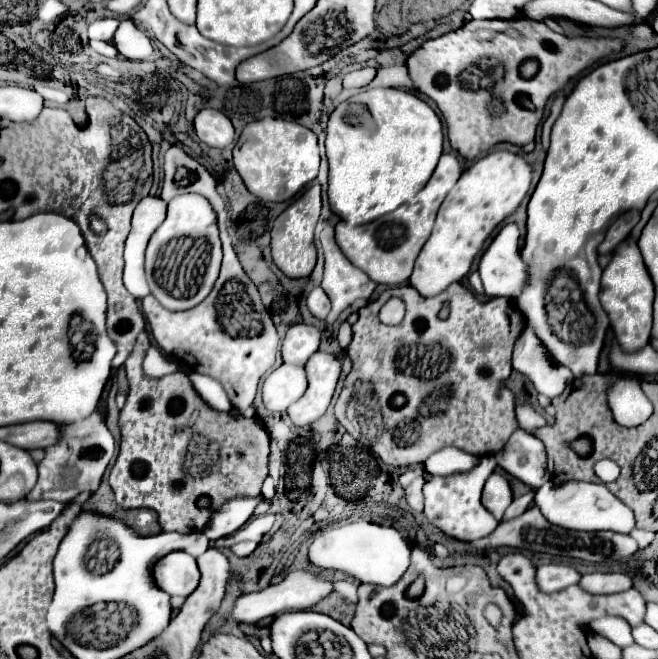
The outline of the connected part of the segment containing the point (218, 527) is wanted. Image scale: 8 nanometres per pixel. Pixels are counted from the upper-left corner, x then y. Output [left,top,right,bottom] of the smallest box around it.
[204,498,258,542]

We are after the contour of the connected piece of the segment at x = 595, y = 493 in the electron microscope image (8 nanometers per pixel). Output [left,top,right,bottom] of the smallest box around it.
[534,480,634,534]

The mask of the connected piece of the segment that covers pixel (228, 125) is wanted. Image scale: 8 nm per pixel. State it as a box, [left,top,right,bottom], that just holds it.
[194,110,234,148]

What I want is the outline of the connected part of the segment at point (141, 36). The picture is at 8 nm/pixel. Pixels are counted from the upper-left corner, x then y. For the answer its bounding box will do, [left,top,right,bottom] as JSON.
[114,18,152,60]

